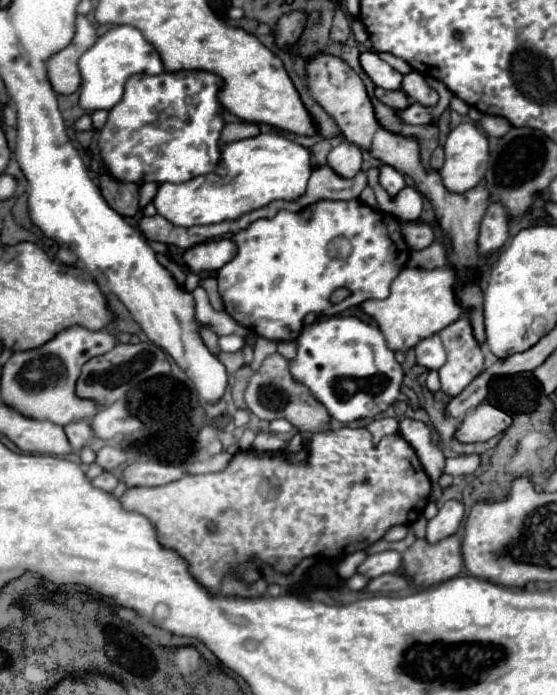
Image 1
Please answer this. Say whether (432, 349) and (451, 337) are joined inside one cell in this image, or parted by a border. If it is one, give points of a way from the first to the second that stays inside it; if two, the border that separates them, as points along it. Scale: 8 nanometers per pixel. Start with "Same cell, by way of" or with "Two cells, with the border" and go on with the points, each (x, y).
Two cells, with the border (438, 370), (440, 370), (444, 366), (444, 363), (446, 363), (447, 361), (447, 353), (444, 349), (444, 344), (442, 343), (439, 334)

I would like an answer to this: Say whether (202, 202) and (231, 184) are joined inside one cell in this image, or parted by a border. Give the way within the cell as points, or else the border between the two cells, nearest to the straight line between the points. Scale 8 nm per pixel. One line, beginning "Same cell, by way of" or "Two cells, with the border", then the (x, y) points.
Same cell, by way of (205, 206)

